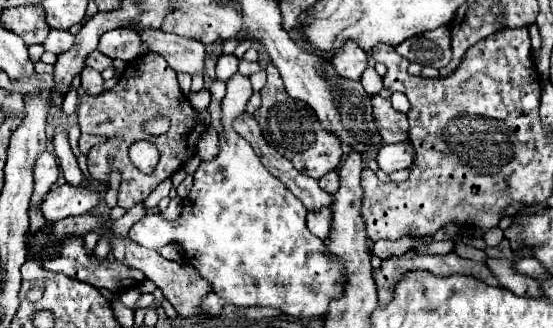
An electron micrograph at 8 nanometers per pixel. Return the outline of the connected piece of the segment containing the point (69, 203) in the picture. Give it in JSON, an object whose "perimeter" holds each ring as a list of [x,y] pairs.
{"perimeter":[[[64,183],[46,193],[42,201],[42,213],[46,221],[58,221],[70,215],[82,215],[98,207],[102,191],[94,183],[82,183],[78,187]]]}

